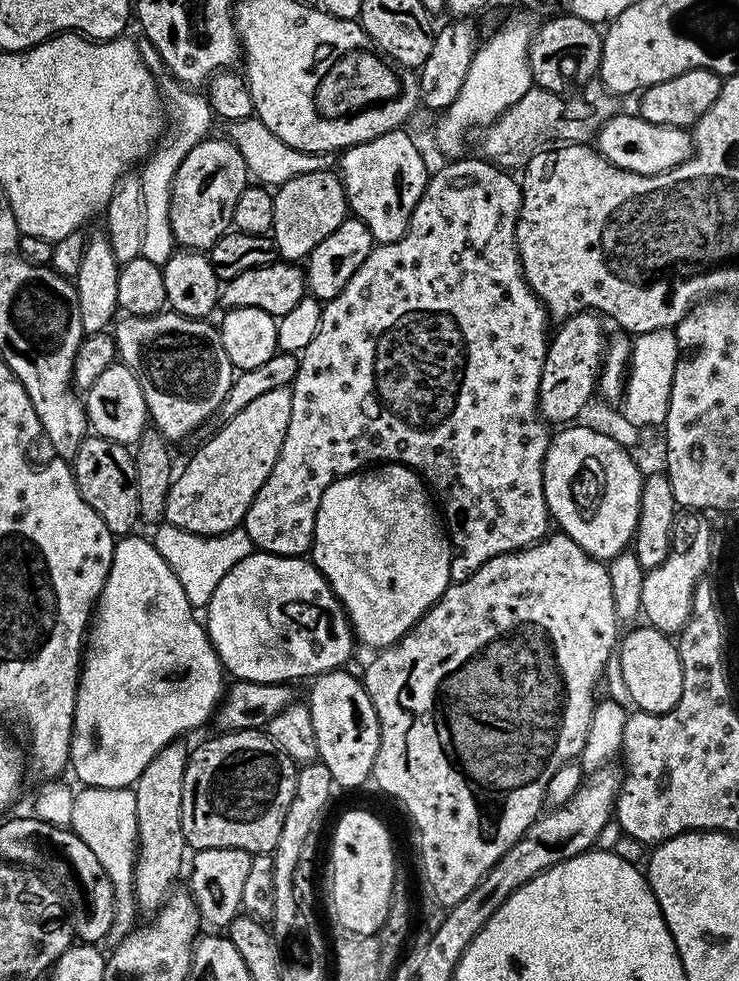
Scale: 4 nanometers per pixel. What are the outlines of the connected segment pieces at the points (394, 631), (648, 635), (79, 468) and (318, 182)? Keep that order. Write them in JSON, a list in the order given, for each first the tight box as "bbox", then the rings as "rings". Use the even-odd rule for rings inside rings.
[{"bbox":[310,462,452,650],"rings":[[[385,462],[373,467],[371,470],[355,472],[353,476],[343,476],[341,480],[334,481],[322,494],[322,502],[318,502],[318,514],[314,522],[310,559],[315,564],[316,569],[324,575],[326,582],[332,587],[336,597],[339,598],[340,605],[344,607],[344,612],[348,615],[348,623],[352,625],[355,639],[359,643],[361,640],[366,647],[372,648],[371,650],[389,648],[391,644],[401,640],[411,628],[415,628],[416,623],[436,603],[437,598],[447,590],[452,580],[452,575],[450,574],[452,546],[448,539],[445,525],[442,523],[441,513],[438,511],[437,505],[430,499],[429,487],[422,479],[420,473],[404,464],[393,462]]]},{"bbox":[618,626,682,714],"rings":[[[651,626],[633,627],[623,633],[618,644],[620,680],[630,699],[641,712],[662,714],[668,712],[682,698],[682,662],[680,649],[673,637]],[[633,631],[633,632],[632,632]]]},{"bbox":[70,434,140,538],"rings":[[[90,434],[82,442],[82,446],[78,446],[76,455],[71,457],[70,463],[76,485],[86,506],[90,506],[90,510],[94,510],[94,514],[98,514],[102,522],[106,522],[106,530],[110,530],[113,536],[119,538],[129,535],[135,529],[132,527],[137,526],[140,519],[138,478],[135,477],[133,453],[125,445],[110,438]]]},{"bbox":[272,170,349,262],"rings":[[[325,170],[314,174],[298,174],[290,182],[275,189],[272,241],[276,243],[279,259],[284,262],[300,262],[308,257],[329,234],[334,234],[342,222],[349,219],[348,196],[344,193],[344,181],[335,171]]]}]

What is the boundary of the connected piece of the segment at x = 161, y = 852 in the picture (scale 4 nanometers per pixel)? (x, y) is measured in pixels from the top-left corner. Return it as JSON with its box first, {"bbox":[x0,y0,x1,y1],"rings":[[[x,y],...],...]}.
{"bbox":[134,739,190,913],"rings":[[[183,739],[171,740],[154,758],[150,758],[150,766],[142,770],[136,779],[134,791],[137,798],[137,834],[138,849],[136,853],[136,873],[134,874],[134,890],[136,891],[136,906],[141,913],[155,913],[156,909],[164,903],[166,897],[173,891],[172,883],[180,872],[180,867],[185,867],[186,845],[182,834],[182,782],[186,782],[186,766],[190,755],[189,745],[184,745]]]}

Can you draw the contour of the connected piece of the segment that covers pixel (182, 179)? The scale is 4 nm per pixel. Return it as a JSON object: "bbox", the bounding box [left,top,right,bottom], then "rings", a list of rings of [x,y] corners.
{"bbox":[172,138,250,250],"rings":[[[205,138],[182,158],[182,166],[172,183],[172,233],[177,245],[184,250],[207,250],[234,224],[238,198],[249,187],[250,173],[244,156],[227,138]]]}

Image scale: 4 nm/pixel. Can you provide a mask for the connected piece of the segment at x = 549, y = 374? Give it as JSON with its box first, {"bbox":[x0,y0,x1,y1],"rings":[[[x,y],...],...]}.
{"bbox":[538,310,606,426],"rings":[[[589,310],[574,314],[551,333],[548,353],[542,366],[542,382],[538,382],[540,415],[552,426],[564,426],[588,404],[597,391],[602,357],[606,351],[605,321]]]}

